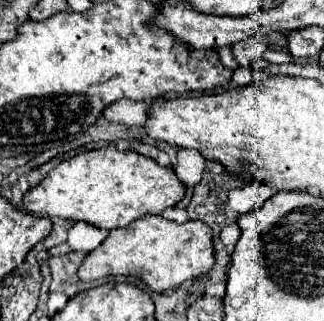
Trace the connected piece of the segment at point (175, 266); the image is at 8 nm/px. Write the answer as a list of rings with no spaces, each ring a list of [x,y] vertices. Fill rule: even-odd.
[[[146,215],[128,227],[112,229],[104,243],[86,255],[78,269],[78,277],[82,281],[96,281],[108,275],[134,275],[152,291],[164,293],[178,289],[188,279],[206,275],[214,263],[212,229],[204,221],[188,221],[180,225],[160,215]]]

